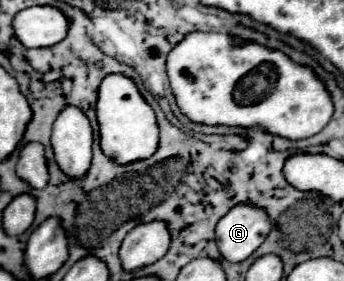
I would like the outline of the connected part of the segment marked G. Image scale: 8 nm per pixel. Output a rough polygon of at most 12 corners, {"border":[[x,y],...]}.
{"border":[[235,205],[215,229],[221,257],[245,261],[269,235],[263,209]]}

